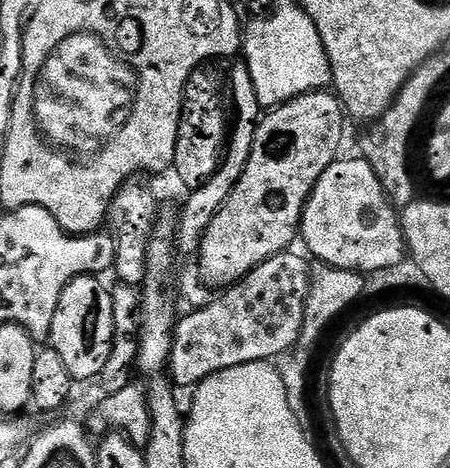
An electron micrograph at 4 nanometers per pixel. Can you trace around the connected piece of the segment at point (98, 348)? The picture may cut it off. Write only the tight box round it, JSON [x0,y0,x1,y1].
[48,275,112,381]

